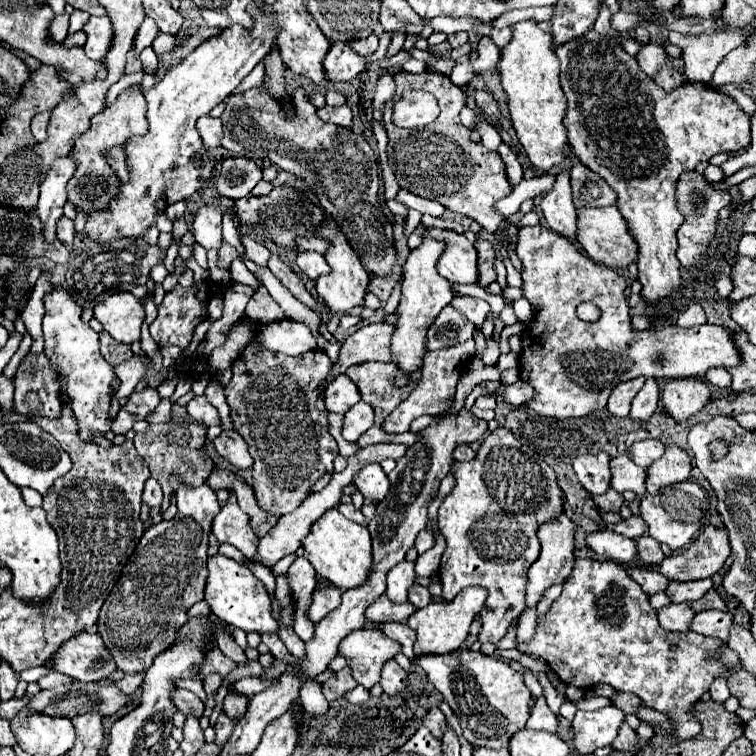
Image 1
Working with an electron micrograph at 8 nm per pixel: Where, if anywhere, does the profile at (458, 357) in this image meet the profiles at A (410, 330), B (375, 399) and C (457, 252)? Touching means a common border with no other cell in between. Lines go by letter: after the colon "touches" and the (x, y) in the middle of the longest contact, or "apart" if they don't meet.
A: touches (423, 359)
B: touches (403, 399)
C: apart

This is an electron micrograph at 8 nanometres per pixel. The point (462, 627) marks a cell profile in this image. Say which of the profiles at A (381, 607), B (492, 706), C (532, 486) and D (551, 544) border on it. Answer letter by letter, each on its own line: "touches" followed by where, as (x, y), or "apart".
A: touches (410, 616)
B: touches (425, 655)
C: touches (469, 587)
D: apart

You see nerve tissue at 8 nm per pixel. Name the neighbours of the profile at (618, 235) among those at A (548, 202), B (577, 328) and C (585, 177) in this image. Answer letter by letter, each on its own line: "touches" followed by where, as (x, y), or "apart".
A: touches (576, 225)
B: touches (593, 259)
C: touches (596, 207)

